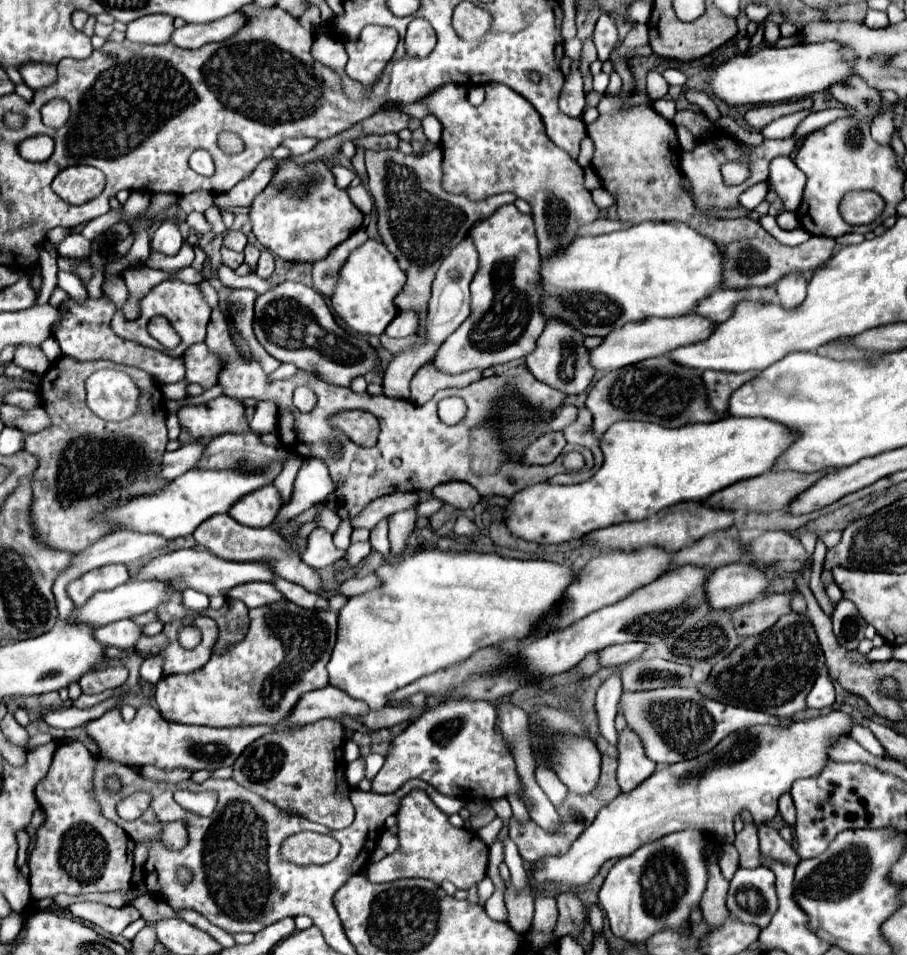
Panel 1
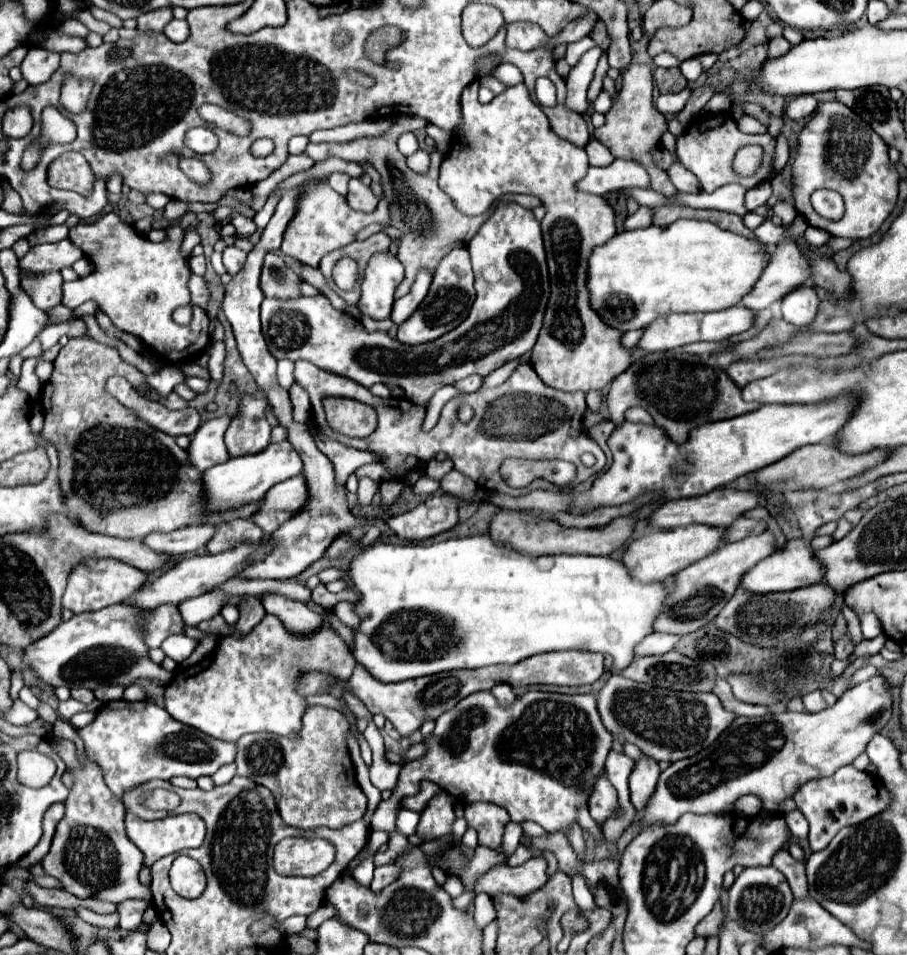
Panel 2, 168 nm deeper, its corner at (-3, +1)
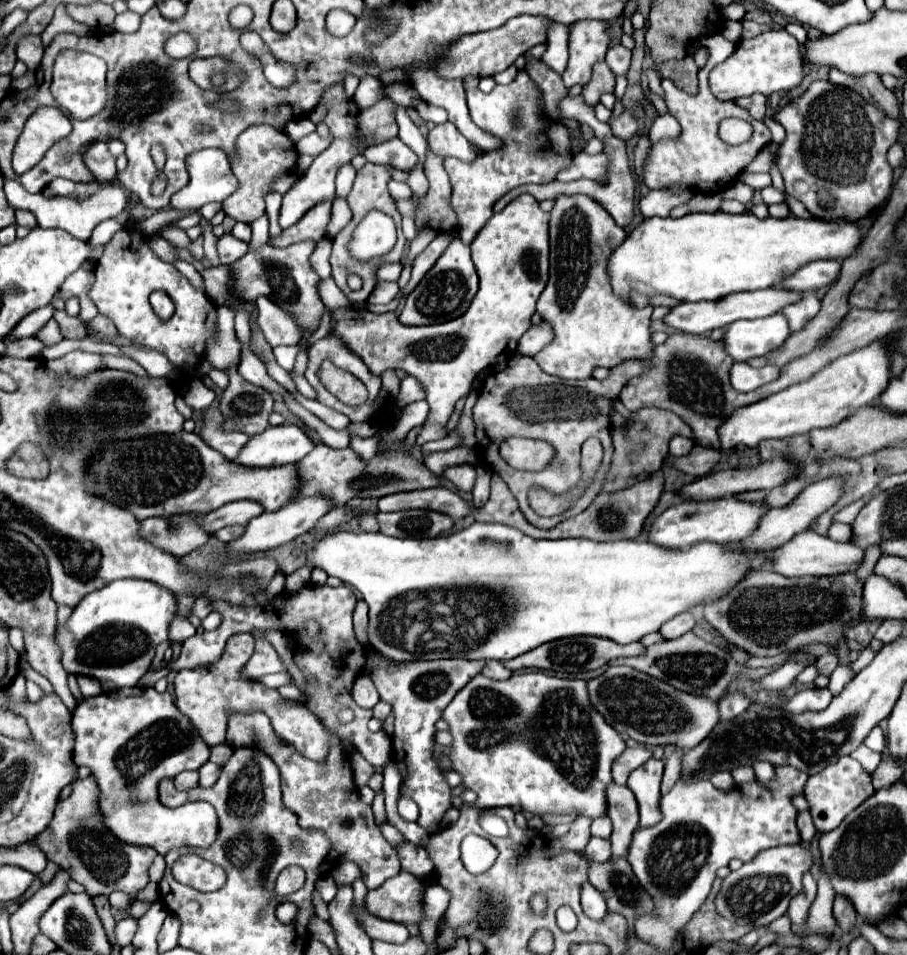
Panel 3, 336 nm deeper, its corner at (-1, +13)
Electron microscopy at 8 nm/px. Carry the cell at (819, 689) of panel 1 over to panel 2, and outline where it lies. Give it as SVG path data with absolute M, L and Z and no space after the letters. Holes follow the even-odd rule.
M815 689L815 691L809 691L805 697L803 697L803 705L809 713L817 713L821 709L827 709L831 705L835 705L837 697L825 689Z

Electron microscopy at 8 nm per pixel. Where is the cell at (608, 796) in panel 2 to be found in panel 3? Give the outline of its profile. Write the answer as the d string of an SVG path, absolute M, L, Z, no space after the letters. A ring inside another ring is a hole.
M611 783L607 787L607 815L613 821L611 835L611 859L619 859L627 855L627 845L631 845L631 835L639 823L637 799L629 791L629 787L621 787Z

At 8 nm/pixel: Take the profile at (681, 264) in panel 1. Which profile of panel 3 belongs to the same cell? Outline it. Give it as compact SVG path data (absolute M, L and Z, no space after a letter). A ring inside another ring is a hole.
M715 211L715 213L689 213L681 219L671 219L671 217L651 217L651 219L645 219L641 225L637 225L629 237L623 241L623 245L619 245L613 255L609 257L609 267L607 267L607 273L611 277L611 285L613 285L613 291L625 299L629 299L635 307L647 307L647 305L653 305L653 307L659 307L659 305L667 305L667 307L675 307L683 301L715 301L715 299L721 299L729 293L735 293L735 291L727 291L727 289L747 289L747 291L755 291L755 289L767 289L767 287L777 287L785 277L789 277L791 273L799 271L799 267L811 263L811 261L819 261L819 259L835 259L835 261L843 261L851 255L857 253L859 245L861 245L861 239L863 239L863 233L861 233L861 227L857 223L851 223L847 219L833 219L833 221L827 221L827 219L799 219L799 217L785 217L785 219L775 219L775 217L767 217L767 219L757 219L751 211L745 211L745 213L739 213L739 215L729 215L729 213L723 213L723 211Z

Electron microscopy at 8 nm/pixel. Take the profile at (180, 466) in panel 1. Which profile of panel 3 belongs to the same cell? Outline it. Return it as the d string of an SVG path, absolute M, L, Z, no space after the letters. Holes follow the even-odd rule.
M211 407L205 411L205 427L201 431L201 437L205 443L209 443L213 449L217 449L219 453L223 453L227 459L235 459L235 455L239 455L241 447L245 447L247 443L247 435L243 433L227 433L221 429L223 417L221 411L217 407Z

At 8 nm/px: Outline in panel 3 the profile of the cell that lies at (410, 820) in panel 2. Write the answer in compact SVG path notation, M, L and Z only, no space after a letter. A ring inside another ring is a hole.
M399 797L399 815L405 819L405 821L416 822L417 815L417 805L409 801L409 797Z

